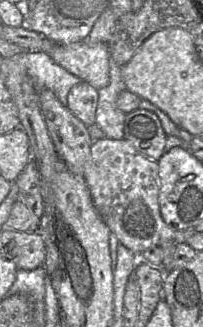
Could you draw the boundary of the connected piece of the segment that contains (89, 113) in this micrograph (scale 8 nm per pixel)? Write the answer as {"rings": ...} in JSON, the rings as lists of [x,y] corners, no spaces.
{"rings":[[[81,81],[70,89],[66,107],[88,127],[96,124],[97,103],[98,91]]]}

